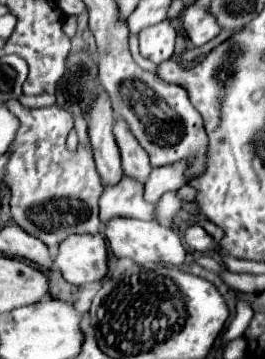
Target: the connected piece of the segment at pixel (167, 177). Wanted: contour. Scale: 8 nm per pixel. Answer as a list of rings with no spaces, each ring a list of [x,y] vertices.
[[[183,163],[153,169],[145,183],[145,199],[149,203],[157,203],[157,199],[161,199],[163,193],[177,191],[183,185],[185,185],[183,183]]]

